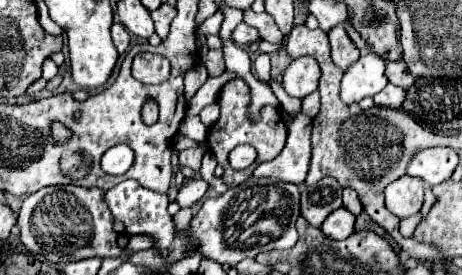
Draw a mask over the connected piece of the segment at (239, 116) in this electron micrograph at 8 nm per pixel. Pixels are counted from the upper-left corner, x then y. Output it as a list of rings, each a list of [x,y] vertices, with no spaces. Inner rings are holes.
[[[236,77],[232,81],[228,81],[224,87],[222,87],[222,93],[220,93],[220,119],[210,127],[210,133],[208,133],[208,147],[210,151],[214,153],[214,157],[218,159],[218,163],[224,167],[224,175],[222,175],[222,181],[228,185],[228,187],[236,187],[240,183],[244,183],[250,175],[252,175],[252,169],[262,163],[262,161],[272,161],[274,157],[280,155],[284,143],[286,143],[286,125],[278,113],[276,107],[264,107],[262,109],[262,117],[258,123],[248,123],[248,117],[246,117],[246,109],[248,109],[248,103],[250,103],[250,87],[244,79]],[[236,145],[252,145],[256,151],[258,151],[258,157],[256,161],[244,169],[244,171],[236,171],[230,167],[228,163],[228,153],[236,147]]]

